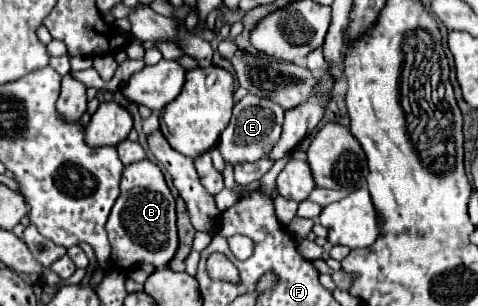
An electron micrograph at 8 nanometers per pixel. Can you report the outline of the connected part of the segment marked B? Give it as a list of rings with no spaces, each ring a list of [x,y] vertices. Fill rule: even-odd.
[[[148,159],[128,165],[120,181],[120,191],[122,193],[116,199],[106,223],[112,247],[110,261],[120,271],[128,271],[140,263],[150,263],[154,269],[166,269],[178,251],[178,229],[174,197],[160,167]]]

